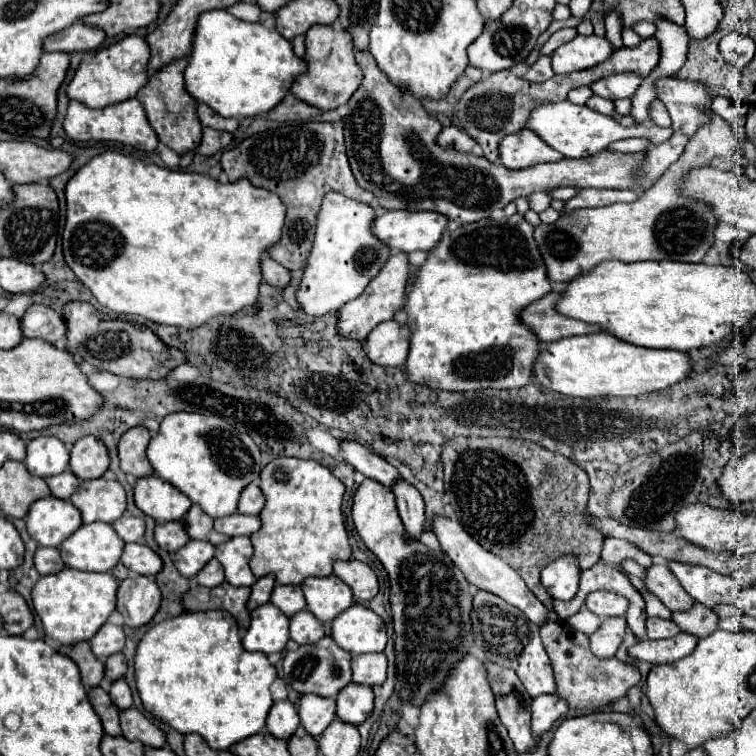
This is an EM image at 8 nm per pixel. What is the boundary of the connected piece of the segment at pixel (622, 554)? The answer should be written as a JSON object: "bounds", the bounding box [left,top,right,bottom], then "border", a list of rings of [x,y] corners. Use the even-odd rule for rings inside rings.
{"bounds":[601,538,653,569],"border":[[[614,538],[604,540],[601,558],[608,563],[619,565],[622,563],[622,559],[632,559],[645,569],[653,563],[650,555],[641,551],[632,543]]]}

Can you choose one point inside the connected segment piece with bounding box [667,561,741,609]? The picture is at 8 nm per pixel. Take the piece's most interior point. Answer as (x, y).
(709, 588)

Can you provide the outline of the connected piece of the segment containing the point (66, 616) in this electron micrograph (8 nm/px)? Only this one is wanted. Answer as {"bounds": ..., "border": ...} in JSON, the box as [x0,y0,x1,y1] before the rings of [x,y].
{"bounds":[33,569,119,645],"border":[[[63,569],[59,573],[41,577],[33,587],[33,607],[43,621],[45,635],[57,639],[61,645],[89,641],[99,627],[115,611],[119,581],[111,573],[85,573],[77,569]]]}

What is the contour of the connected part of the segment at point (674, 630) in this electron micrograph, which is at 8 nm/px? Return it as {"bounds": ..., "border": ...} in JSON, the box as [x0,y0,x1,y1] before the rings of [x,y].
{"bounds":[647,617,679,639],"border":[[[649,617],[647,619],[647,639],[669,639],[679,635],[679,627],[673,621],[663,621]]]}

